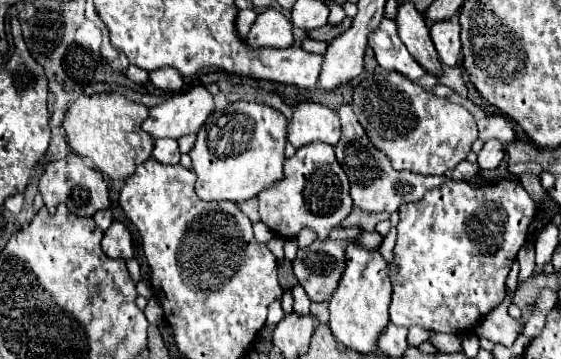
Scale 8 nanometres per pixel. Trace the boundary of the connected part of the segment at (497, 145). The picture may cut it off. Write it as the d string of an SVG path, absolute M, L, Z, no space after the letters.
M490 139L484 143L484 149L478 153L478 165L480 169L496 169L500 161L504 159L504 143L498 139Z

